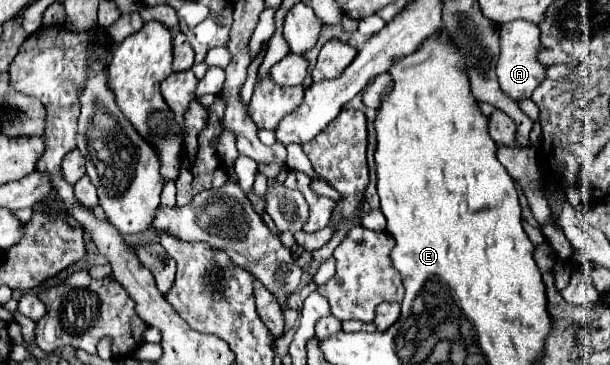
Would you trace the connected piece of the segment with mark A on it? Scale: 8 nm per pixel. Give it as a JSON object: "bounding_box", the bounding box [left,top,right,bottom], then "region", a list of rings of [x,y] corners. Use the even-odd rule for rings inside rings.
{"bounding_box":[497,21,547,101],"region":[[[513,21],[501,27],[499,33],[499,43],[501,43],[501,55],[497,61],[497,81],[501,91],[511,97],[513,101],[521,99],[531,99],[533,91],[543,83],[547,67],[539,63],[537,53],[541,51],[541,41],[539,41],[539,27],[531,25],[527,21]]]}

